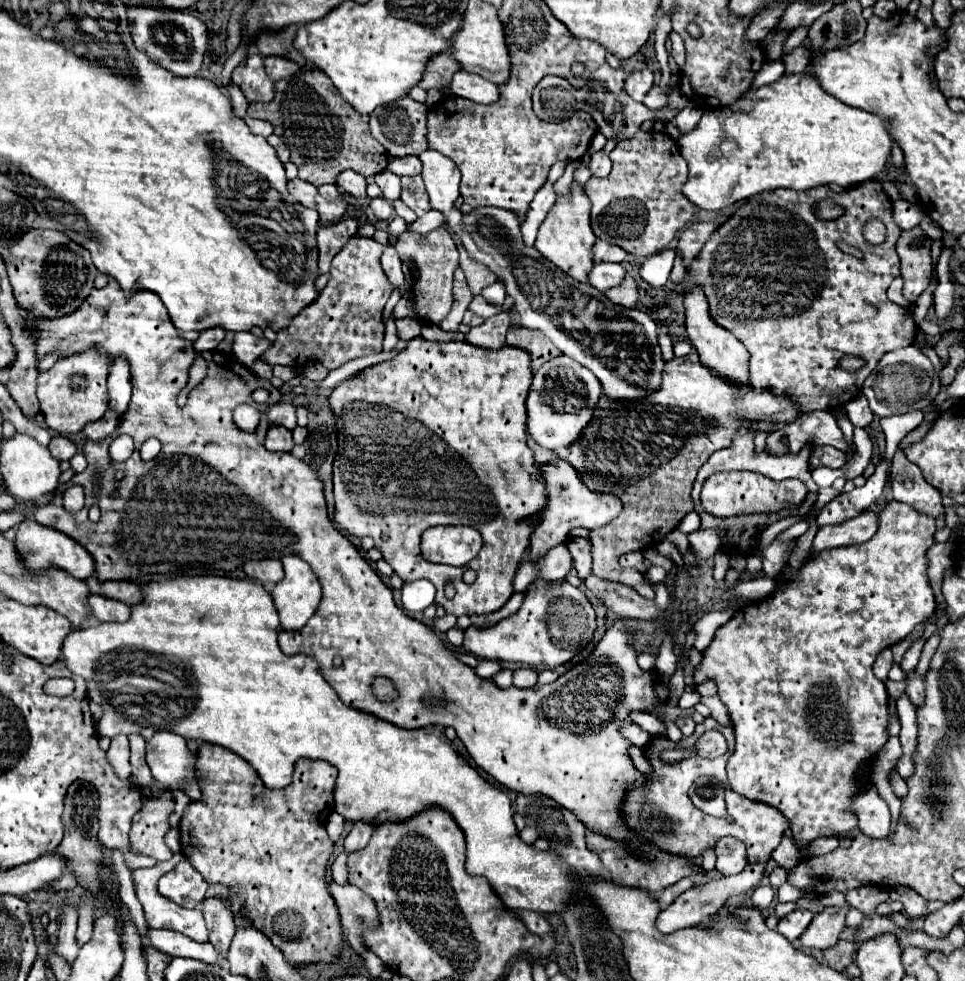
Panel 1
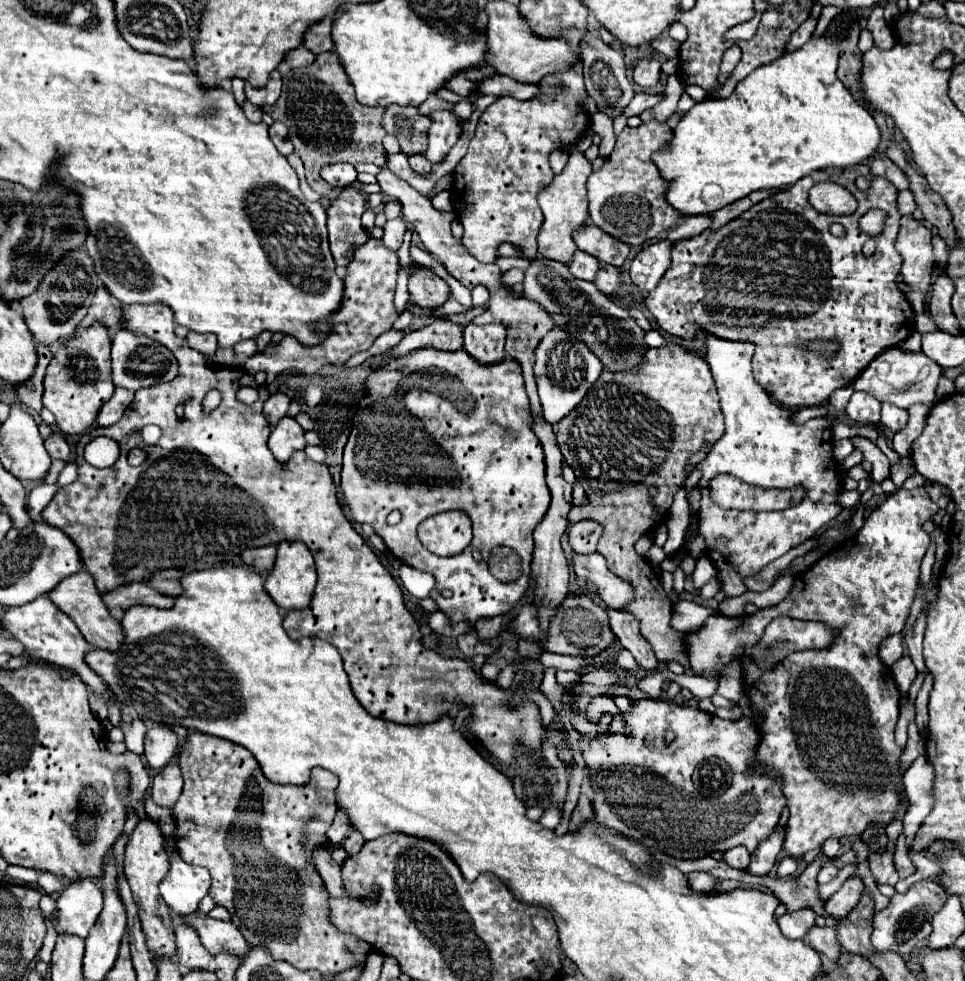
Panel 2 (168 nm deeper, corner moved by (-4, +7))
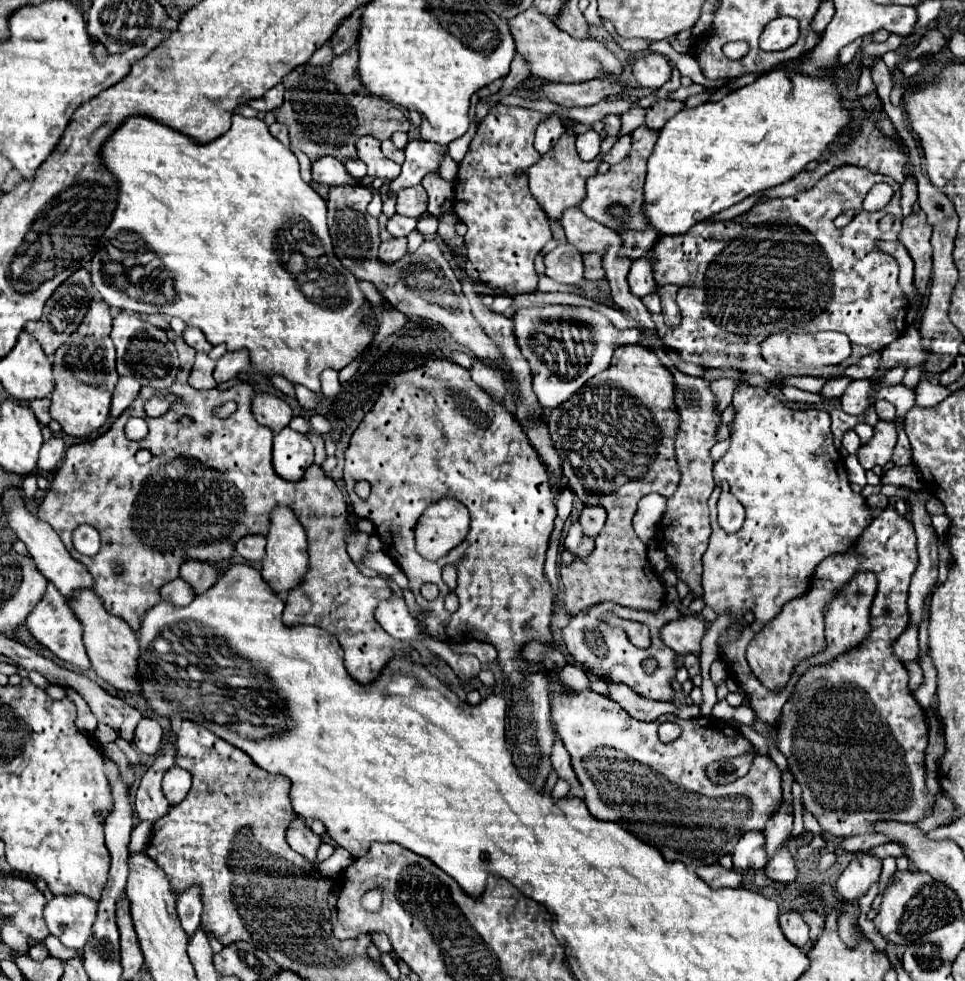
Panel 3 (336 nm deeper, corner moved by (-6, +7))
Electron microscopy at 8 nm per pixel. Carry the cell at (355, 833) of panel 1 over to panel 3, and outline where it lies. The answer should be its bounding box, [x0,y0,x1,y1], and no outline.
[319,847,353,879]

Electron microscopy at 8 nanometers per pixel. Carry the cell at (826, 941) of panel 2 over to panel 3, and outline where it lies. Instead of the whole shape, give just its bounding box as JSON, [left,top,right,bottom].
[801,909,825,941]

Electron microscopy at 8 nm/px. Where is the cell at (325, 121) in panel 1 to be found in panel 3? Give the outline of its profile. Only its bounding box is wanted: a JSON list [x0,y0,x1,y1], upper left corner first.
[275,47,409,161]

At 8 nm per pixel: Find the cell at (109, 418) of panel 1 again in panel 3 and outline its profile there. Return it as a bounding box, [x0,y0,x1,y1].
[111,377,141,419]

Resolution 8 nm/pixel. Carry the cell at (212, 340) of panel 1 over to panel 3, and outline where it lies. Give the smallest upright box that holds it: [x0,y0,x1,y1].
[183,327,213,353]

